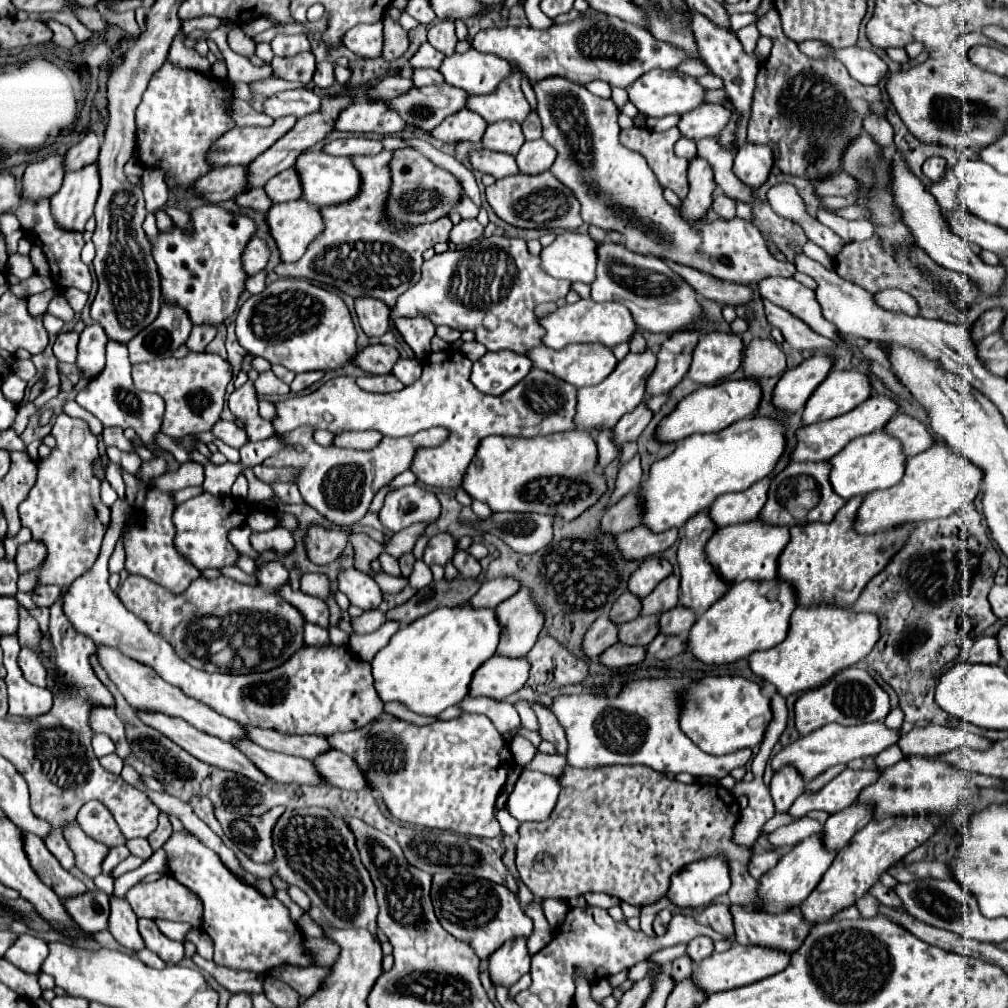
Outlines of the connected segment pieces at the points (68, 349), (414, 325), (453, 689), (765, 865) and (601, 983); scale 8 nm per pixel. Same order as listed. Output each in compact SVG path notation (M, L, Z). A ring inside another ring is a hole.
M75 330L59 334L53 344L53 354L59 362L75 362L77 360L77 342L79 334Z
M399 318L393 322L401 338L413 350L417 360L423 360L431 354L431 338L435 336L435 326L427 318Z
M461 604L455 608L437 608L435 612L429 612L427 616L399 628L389 640L389 644L375 654L375 658L371 660L375 690L383 702L399 700L421 716L437 716L469 694L469 684L475 670L497 652L499 636L501 624L495 616L495 610L491 608L473 608L471 604Z
M765 850L765 852L755 854L755 856L749 860L747 870L749 870L749 874L751 874L755 880L759 880L759 876L763 876L763 872L769 872L769 868L773 868L773 866L777 864L777 860L779 860L779 854L777 854L777 852Z
M607 978L591 982L591 996L593 996L593 1000L603 1000L603 998L607 998L611 994L613 994L613 988L611 988Z

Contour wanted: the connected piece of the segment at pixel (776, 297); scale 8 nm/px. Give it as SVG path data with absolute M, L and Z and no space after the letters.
M769 276L767 280L761 280L759 284L759 294L773 304L789 310L793 316L801 318L807 322L815 332L819 332L825 338L831 338L835 342L843 342L843 338L837 334L837 328L827 322L821 314L819 304L815 302L815 292L805 288L793 278L775 278Z

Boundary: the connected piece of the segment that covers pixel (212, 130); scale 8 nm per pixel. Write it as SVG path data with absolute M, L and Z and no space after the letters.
M165 60L165 64L151 76L149 88L137 112L137 162L143 168L161 170L169 190L181 188L193 194L193 184L199 176L211 170L207 154L223 132L235 126L229 116L231 92L225 82L205 76L193 68L179 68Z

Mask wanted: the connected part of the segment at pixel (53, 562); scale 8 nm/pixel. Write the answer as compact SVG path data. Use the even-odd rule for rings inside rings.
M59 414L51 436L57 440L57 448L49 458L41 460L37 484L19 506L19 512L23 526L33 532L33 540L41 540L47 546L47 558L39 574L39 584L69 586L97 560L111 512L101 502L101 482L93 476L93 460L99 454L97 438L91 434L87 422Z

